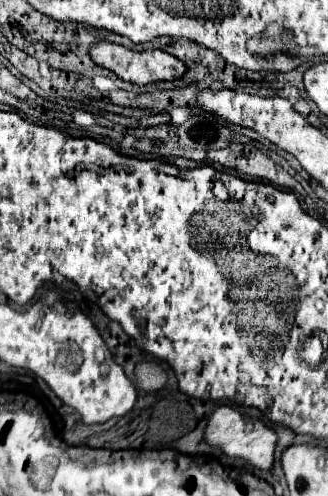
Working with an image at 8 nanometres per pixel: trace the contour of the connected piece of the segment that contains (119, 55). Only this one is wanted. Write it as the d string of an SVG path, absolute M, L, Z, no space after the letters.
M97 41L95 45L91 45L89 55L91 55L91 59L95 59L95 63L99 67L105 67L105 69L113 71L119 79L129 81L129 83L137 83L137 85L147 85L153 81L171 81L171 79L177 79L185 73L183 61L179 61L177 57L173 57L165 51L159 51L159 49L155 49L155 51L131 51L123 45L111 43L111 41Z

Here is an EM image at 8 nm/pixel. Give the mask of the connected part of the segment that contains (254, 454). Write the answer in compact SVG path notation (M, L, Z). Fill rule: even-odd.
M219 407L217 411L213 411L213 415L209 417L207 423L207 431L205 431L205 441L209 445L219 447L227 457L231 459L245 459L249 465L253 465L259 471L271 473L273 471L273 459L275 459L275 431L269 429L267 425L263 425L257 419L245 417L237 411L233 411L231 407Z

